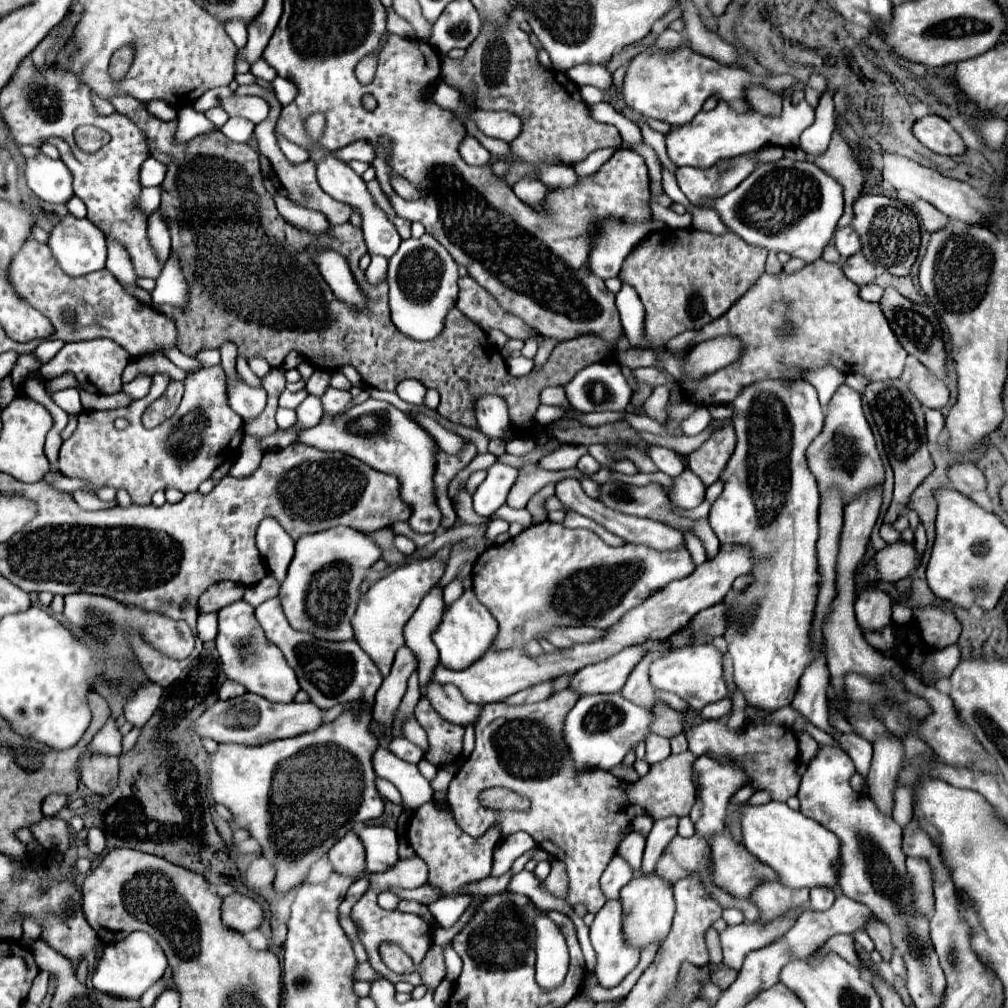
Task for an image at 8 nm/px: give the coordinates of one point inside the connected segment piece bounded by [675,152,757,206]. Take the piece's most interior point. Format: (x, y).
(699, 186)

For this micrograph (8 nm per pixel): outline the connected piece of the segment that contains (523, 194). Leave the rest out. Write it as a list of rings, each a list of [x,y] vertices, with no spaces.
[[[521,178],[513,184],[513,192],[525,200],[529,206],[539,206],[545,198],[545,184],[541,184],[539,180],[533,180],[533,178]]]

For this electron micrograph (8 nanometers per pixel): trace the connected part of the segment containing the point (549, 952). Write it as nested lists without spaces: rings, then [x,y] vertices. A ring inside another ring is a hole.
[[[543,916],[535,920],[537,928],[537,968],[535,968],[535,980],[541,990],[549,992],[555,990],[569,966],[569,951],[561,930]]]

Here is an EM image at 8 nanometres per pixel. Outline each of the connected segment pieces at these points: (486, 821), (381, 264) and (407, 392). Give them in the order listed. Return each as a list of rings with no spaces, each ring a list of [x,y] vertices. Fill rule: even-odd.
[[[565,688],[535,704],[485,704],[475,730],[475,752],[465,760],[465,768],[455,772],[455,778],[449,784],[447,804],[451,806],[457,824],[473,838],[483,836],[493,822],[499,822],[503,836],[519,830],[527,832],[541,850],[567,866],[567,902],[571,902],[571,906],[583,902],[589,912],[599,912],[607,902],[599,878],[623,840],[621,832],[631,820],[643,814],[653,820],[667,816],[681,818],[691,812],[697,792],[693,782],[695,754],[687,750],[651,764],[647,776],[637,784],[617,780],[607,770],[577,770],[563,738],[565,716],[577,700],[579,692]],[[497,786],[525,796],[531,802],[531,808],[525,812],[491,812],[479,802],[479,794]]]
[[[371,256],[371,262],[369,268],[365,270],[365,274],[371,282],[379,282],[387,274],[387,260],[383,256]]]
[[[403,380],[403,382],[399,382],[397,388],[395,388],[395,392],[397,392],[397,396],[399,396],[401,400],[405,400],[405,402],[409,402],[409,404],[415,404],[415,406],[423,404],[425,390],[427,390],[427,388],[425,388],[419,380]]]

